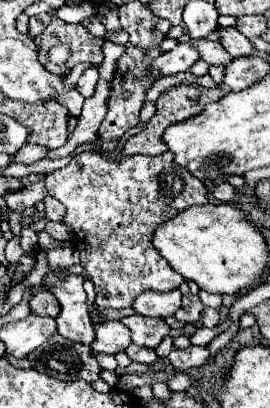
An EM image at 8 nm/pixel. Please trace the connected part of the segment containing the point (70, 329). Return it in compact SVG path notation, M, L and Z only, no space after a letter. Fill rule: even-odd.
M56 268L56 270L64 270L64 280L60 284L54 284L50 286L50 292L58 298L62 310L60 314L56 316L56 324L58 324L58 334L72 340L72 342L80 342L80 344L90 344L94 340L94 326L92 326L92 320L88 316L88 310L86 310L86 292L82 288L82 282L84 278L80 274L72 274L68 272L66 268Z

